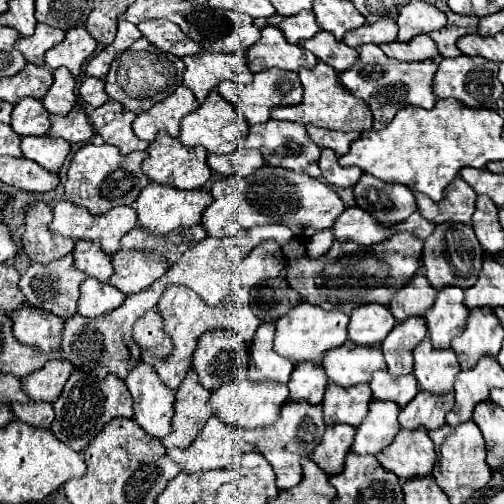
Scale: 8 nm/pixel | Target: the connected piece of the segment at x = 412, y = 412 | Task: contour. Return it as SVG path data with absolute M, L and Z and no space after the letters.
M419 392L407 408L399 412L399 424L407 430L425 428L435 430L445 424L445 416L451 410L453 394L447 396L427 396L427 392Z

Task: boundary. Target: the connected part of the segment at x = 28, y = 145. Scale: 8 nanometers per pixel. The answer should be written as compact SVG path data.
M27 136L21 138L21 152L25 158L37 162L45 170L57 172L69 154L69 142L49 136Z

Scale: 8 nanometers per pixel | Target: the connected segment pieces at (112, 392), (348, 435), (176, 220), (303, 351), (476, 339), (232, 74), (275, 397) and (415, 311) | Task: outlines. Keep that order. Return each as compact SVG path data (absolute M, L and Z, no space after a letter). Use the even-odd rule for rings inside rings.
M77 370L67 380L63 394L53 404L53 410L55 410L55 420L51 424L51 432L71 450L83 452L107 422L111 422L117 416L133 418L133 398L125 382L119 380L117 376L105 376L103 380L99 380L87 372Z
M349 424L329 426L323 436L323 442L313 450L311 460L317 466L321 466L329 476L339 474L343 470L343 462L351 448L353 436L355 436L355 428L351 428Z
M147 184L139 198L135 200L135 210L137 210L137 218L141 228L149 230L151 234L159 234L159 236L167 236L179 228L189 228L199 224L203 210L211 204L211 194L205 190L175 190L171 186L161 186L161 184Z
M299 304L293 310L289 310L283 318L277 320L277 332L275 332L275 352L289 358L293 364L299 362L319 362L319 356L323 356L325 350L337 348L347 340L347 324L349 316L343 312L327 312L321 306L315 304Z
M471 312L467 318L467 326L459 338L451 342L451 350L455 352L461 370L475 366L475 362L483 356L495 358L503 342L503 328L493 316L493 312Z
M203 52L199 56L187 56L185 62L185 80L183 84L193 90L195 98L203 102L207 94L217 88L223 80L233 80L239 84L251 84L253 74L247 68L247 58L243 52L235 54L211 54Z
M233 380L231 384L223 384L219 390L211 394L211 406L215 406L215 414L229 426L239 428L265 428L279 420L281 408L287 402L287 386L275 382L255 382L255 380Z
M417 274L407 286L393 294L389 302L389 310L397 322L405 322L409 318L423 318L431 304L435 302L437 290L425 280L425 276Z

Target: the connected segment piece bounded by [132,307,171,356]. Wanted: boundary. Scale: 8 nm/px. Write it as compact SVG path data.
M157 307L147 311L133 327L133 339L139 348L155 350L157 354L165 356L171 352L171 338L161 332L161 316Z

